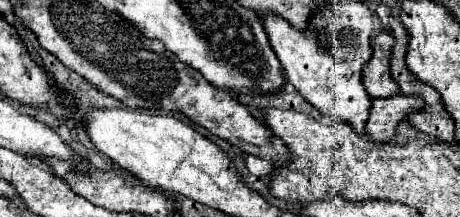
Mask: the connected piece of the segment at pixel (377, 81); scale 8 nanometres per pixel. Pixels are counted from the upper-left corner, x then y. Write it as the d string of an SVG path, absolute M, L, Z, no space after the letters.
M380 32L374 40L380 42L374 42L372 58L362 68L364 88L372 98L396 96L400 90L390 76L390 44L384 44L384 40L394 40L394 36L390 32Z

